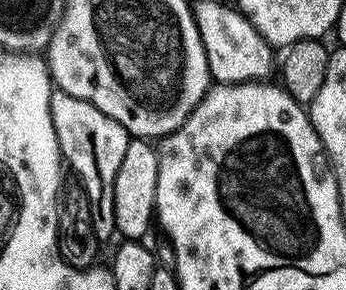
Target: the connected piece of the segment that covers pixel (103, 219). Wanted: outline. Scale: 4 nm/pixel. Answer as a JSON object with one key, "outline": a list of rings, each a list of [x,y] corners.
{"outline":[[[54,89],[49,107],[62,159],[67,163],[68,169],[70,166],[77,173],[76,181],[87,192],[93,232],[101,240],[114,237],[117,228],[115,172],[119,172],[119,164],[123,160],[123,152],[127,152],[131,135],[115,119],[99,112],[99,108],[95,108],[87,100],[65,94],[59,89]]]}

